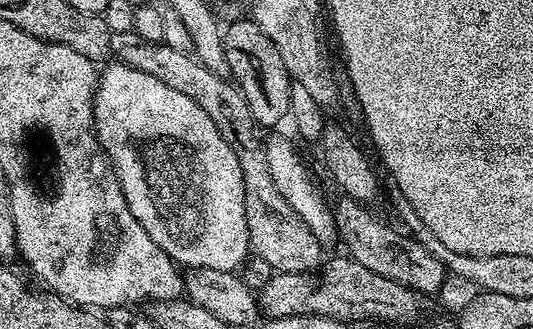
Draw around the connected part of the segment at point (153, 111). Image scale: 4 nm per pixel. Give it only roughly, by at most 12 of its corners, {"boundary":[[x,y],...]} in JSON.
{"boundary":[[99,74],[96,137],[177,265],[250,257],[242,167],[190,95]]}

